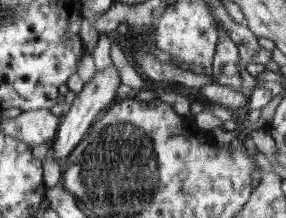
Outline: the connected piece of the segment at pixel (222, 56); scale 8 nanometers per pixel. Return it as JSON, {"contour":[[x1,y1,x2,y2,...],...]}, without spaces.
{"contour":[[217,23,218,45,216,46,213,63,213,75,216,77,216,83,222,87,232,87,240,91,246,99,252,95,253,89,242,86,242,77,240,76,241,57,236,43,230,39,228,30,222,28,222,24]]}

